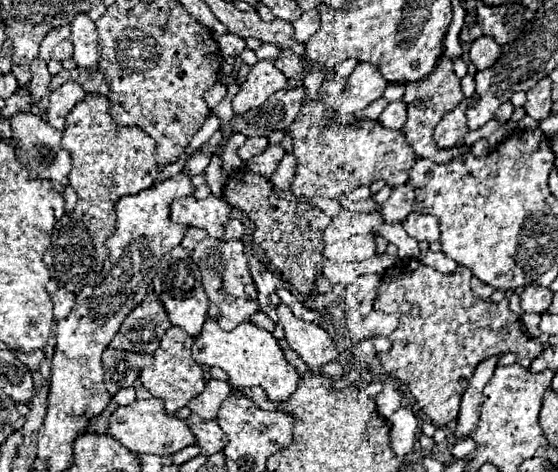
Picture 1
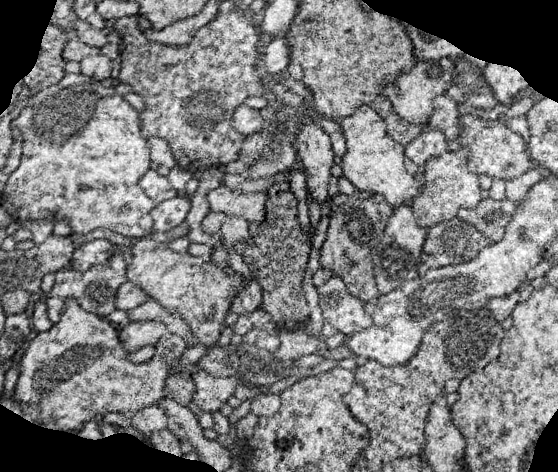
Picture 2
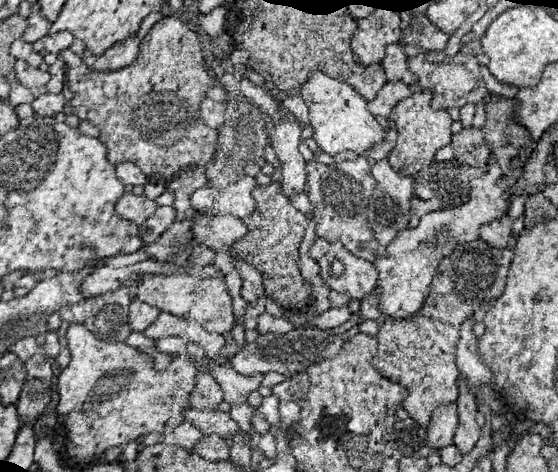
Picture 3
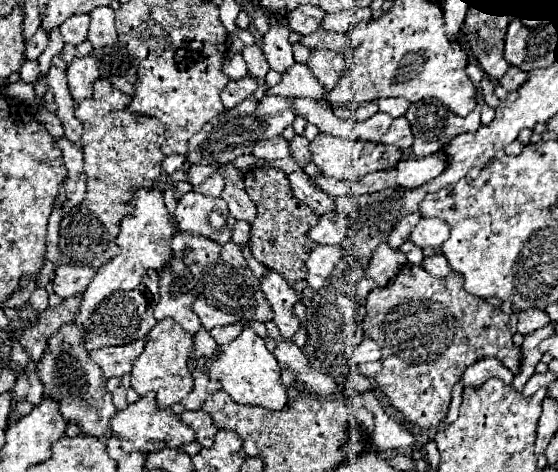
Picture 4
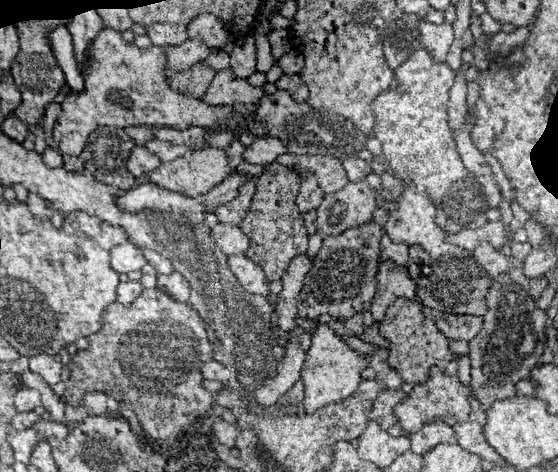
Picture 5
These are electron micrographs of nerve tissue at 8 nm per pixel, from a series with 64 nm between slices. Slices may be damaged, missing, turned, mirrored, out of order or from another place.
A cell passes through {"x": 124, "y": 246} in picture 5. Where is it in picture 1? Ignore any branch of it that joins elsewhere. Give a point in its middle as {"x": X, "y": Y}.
{"x": 422, "y": 228}

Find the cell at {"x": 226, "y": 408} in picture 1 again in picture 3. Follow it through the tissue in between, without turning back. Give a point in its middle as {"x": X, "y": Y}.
{"x": 381, "y": 26}

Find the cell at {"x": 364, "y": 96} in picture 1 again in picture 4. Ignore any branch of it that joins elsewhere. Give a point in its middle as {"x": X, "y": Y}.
{"x": 366, "y": 112}

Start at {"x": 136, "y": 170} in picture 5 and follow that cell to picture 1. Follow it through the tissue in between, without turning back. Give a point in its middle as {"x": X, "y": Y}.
{"x": 395, "y": 115}

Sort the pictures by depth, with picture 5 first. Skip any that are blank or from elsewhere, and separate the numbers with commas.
5, 4, 3, 2, 1

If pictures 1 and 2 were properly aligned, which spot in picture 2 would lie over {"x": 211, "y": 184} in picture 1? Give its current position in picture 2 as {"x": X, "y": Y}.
{"x": 317, "y": 332}

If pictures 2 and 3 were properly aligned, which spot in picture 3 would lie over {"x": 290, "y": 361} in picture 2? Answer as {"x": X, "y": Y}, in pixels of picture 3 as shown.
{"x": 311, "y": 340}

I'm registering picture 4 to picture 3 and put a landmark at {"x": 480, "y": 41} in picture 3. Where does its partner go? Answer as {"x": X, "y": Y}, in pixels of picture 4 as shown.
{"x": 119, "y": 466}

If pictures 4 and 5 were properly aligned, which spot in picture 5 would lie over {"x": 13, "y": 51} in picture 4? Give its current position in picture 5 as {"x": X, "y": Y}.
{"x": 504, "y": 3}

